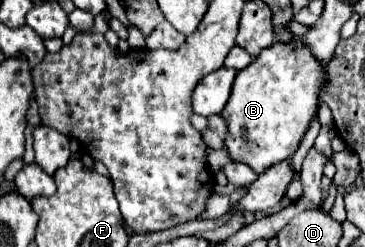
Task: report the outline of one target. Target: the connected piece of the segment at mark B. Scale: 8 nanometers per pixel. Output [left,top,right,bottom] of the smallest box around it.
[221,37,325,173]

